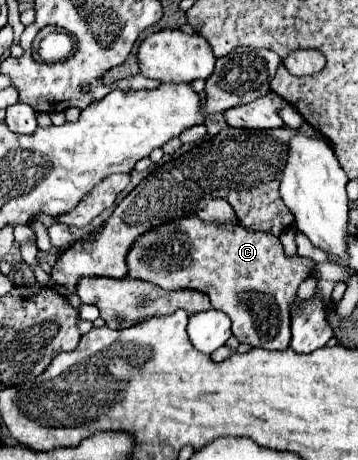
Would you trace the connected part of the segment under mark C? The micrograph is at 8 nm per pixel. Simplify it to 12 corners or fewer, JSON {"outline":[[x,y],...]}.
{"outline":[[164,222],[128,278],[196,290],[242,344],[290,346],[316,262],[240,224]]}

